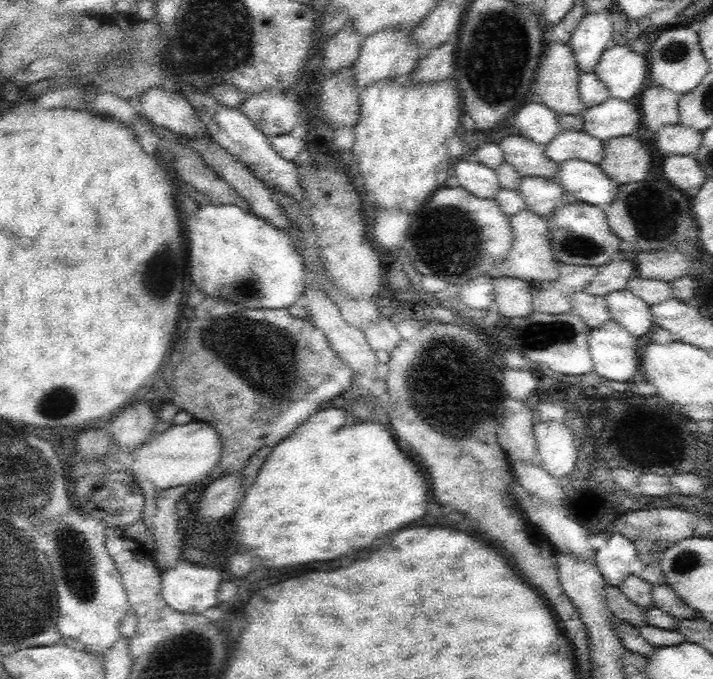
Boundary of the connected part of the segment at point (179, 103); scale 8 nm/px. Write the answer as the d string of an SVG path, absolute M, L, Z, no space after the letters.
M146 88L140 98L142 116L154 126L178 136L200 136L202 124L196 108L176 90L170 88Z

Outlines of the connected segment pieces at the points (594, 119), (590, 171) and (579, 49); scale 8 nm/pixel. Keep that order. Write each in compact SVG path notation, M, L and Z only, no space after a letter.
M608 98L606 102L584 110L584 132L608 142L610 138L628 136L640 124L642 112L632 100Z
M570 160L562 164L560 180L568 192L564 204L590 204L590 206L610 206L616 198L618 182L604 176L600 166Z
M590 12L584 16L570 40L580 72L596 72L610 38L614 38L610 14Z

